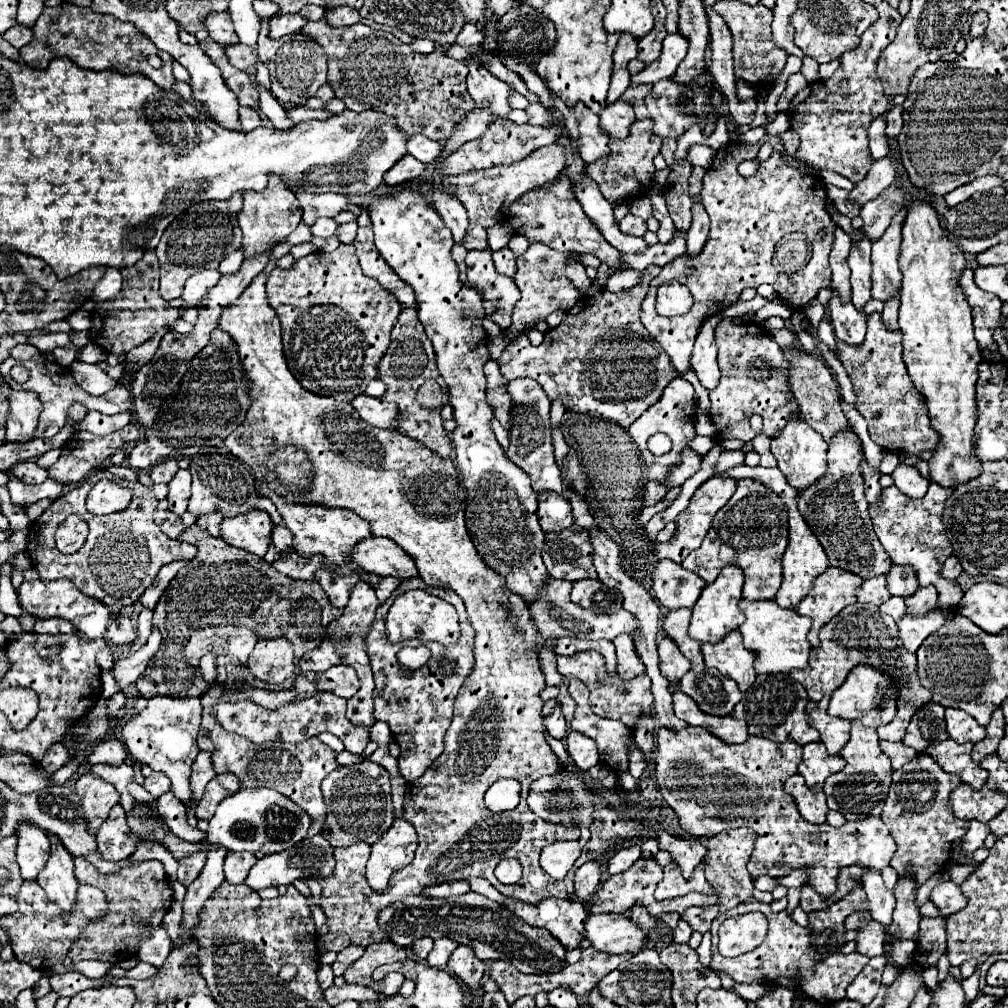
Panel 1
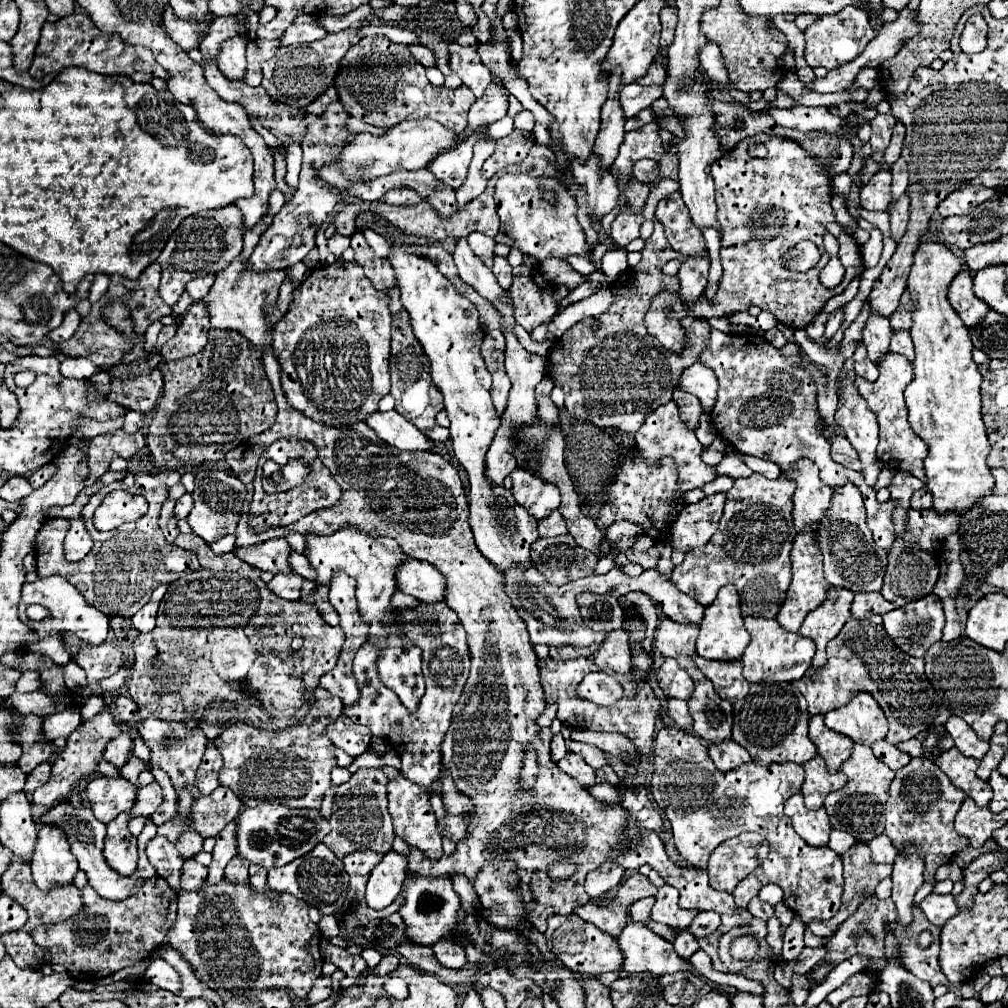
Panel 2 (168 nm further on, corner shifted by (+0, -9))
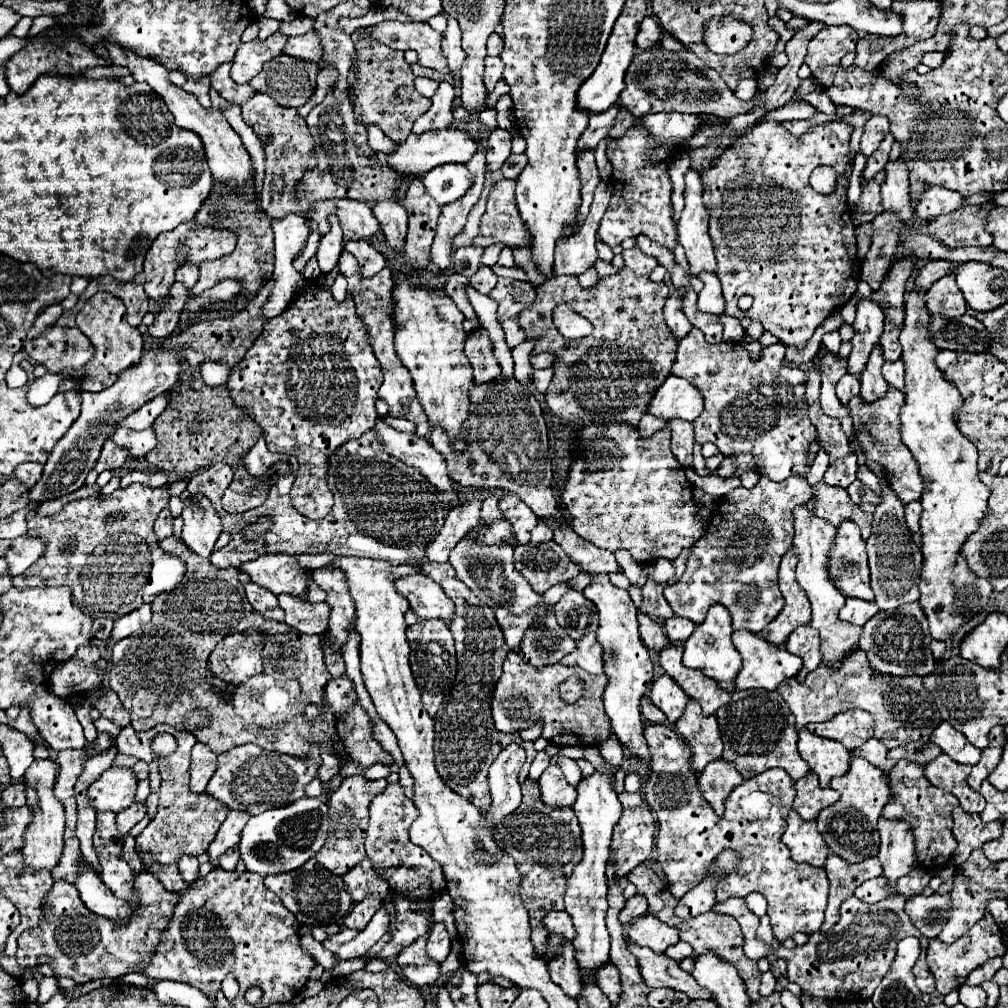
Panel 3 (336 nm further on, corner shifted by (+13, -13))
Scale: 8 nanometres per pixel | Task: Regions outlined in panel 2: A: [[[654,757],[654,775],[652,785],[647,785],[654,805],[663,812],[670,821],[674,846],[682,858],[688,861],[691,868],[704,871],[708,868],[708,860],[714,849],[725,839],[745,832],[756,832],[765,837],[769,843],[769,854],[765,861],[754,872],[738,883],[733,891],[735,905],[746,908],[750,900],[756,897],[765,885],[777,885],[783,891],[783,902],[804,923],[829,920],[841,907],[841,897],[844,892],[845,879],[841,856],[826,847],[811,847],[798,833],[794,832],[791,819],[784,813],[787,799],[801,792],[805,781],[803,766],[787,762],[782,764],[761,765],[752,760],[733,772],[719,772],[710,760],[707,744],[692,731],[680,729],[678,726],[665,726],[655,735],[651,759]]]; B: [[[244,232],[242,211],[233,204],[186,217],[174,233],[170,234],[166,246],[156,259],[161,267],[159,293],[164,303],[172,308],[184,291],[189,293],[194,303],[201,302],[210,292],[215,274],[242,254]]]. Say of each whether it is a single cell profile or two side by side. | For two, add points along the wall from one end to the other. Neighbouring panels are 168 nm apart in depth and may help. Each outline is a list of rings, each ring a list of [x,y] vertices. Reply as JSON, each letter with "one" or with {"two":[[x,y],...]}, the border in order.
{"A":"one","B":{"two":[[214,275],[206,273],[192,278],[185,285],[185,290]]}}

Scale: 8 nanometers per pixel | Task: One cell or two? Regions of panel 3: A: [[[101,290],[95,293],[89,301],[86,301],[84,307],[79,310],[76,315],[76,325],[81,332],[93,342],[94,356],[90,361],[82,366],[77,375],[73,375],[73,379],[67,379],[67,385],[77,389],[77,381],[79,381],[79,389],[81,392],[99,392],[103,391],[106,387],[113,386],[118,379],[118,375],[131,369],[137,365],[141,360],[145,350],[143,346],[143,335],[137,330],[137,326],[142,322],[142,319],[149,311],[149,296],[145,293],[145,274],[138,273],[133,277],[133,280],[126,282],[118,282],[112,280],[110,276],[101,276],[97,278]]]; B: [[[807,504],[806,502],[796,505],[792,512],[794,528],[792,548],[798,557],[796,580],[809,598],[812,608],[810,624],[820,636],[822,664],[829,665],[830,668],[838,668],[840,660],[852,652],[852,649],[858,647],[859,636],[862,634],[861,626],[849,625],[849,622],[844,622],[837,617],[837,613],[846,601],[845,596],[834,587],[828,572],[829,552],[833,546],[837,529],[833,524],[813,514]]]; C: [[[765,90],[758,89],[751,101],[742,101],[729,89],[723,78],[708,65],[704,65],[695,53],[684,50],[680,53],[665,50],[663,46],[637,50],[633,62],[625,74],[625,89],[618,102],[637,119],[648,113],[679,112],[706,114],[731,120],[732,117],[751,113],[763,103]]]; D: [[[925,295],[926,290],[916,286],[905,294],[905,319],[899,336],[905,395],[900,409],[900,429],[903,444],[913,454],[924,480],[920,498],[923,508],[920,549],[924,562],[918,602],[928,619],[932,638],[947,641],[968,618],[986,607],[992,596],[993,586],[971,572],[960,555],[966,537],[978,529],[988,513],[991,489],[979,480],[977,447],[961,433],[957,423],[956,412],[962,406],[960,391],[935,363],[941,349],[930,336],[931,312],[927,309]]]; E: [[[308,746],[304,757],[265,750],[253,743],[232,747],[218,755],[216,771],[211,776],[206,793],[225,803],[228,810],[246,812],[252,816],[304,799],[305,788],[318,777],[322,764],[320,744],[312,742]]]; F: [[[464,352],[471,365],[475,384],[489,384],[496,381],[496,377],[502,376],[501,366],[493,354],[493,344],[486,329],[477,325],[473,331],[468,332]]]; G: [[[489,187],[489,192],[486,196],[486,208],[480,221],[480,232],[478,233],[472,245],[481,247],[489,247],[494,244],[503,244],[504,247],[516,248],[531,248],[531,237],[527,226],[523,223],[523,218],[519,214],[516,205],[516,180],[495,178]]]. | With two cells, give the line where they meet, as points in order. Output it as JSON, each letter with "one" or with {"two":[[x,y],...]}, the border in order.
{"A":{"two":[[101,290],[105,289],[124,301],[126,320],[136,327]]},"B":"one","C":"one","D":"one","E":"one","F":"one","G":"one"}

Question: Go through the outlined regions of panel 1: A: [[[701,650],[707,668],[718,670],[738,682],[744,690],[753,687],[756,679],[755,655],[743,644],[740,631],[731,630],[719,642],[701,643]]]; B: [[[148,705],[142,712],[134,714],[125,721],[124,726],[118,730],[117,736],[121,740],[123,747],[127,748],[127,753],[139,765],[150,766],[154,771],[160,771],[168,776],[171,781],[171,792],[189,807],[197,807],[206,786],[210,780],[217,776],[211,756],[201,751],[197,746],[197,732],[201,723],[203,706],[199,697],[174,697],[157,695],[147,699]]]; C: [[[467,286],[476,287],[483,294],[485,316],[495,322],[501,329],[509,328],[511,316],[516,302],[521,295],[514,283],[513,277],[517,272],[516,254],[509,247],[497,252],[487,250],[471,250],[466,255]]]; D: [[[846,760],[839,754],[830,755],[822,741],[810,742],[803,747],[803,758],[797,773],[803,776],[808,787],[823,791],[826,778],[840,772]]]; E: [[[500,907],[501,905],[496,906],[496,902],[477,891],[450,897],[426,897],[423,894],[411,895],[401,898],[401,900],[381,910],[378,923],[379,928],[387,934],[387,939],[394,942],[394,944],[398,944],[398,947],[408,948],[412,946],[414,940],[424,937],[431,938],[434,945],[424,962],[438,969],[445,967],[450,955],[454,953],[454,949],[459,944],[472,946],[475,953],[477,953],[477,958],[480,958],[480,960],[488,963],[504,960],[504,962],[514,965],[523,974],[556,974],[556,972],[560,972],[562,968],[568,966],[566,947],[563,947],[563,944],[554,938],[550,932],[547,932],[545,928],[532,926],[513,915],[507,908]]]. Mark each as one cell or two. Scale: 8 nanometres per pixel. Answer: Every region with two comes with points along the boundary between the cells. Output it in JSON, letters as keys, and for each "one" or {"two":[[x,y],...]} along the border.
{"A":"one","B":{"two":[[200,750],[190,767],[190,796],[188,805]]},"C":{"two":[[492,252],[493,266],[504,275],[512,277]]},"D":"one","E":{"two":[[433,940],[446,936],[458,944]]}}

